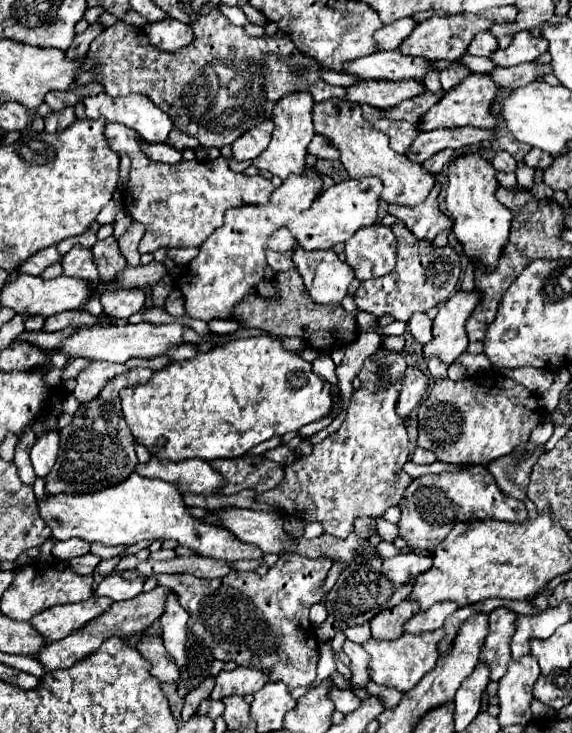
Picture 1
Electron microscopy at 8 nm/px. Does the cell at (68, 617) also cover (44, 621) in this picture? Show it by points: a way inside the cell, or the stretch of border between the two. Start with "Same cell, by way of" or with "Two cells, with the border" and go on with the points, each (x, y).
Same cell, by way of (57, 622)

